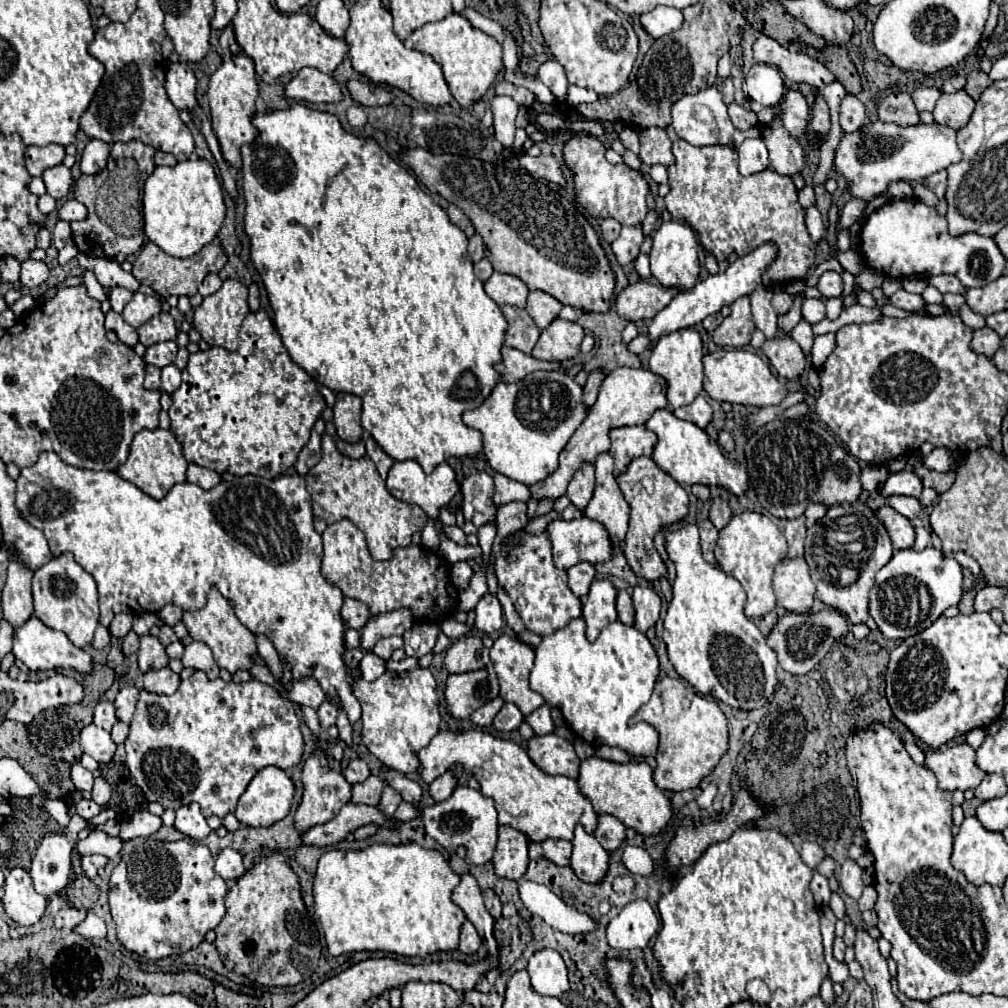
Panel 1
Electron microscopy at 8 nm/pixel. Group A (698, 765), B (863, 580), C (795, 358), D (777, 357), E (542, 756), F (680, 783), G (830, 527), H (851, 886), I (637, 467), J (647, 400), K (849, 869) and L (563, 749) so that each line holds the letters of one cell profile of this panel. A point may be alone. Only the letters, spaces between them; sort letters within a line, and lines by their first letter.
A F
B G
C D
E L
H K
I
J

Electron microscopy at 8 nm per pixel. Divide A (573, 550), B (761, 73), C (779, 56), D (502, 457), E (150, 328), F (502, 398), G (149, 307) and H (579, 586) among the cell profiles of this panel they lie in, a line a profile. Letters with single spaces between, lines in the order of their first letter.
A
B
C
D F
E
G
H

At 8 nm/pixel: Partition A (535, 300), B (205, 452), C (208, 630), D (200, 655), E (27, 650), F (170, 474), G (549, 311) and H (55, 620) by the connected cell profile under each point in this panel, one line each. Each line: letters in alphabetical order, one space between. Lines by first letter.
A G
B
C
D
E
F
H

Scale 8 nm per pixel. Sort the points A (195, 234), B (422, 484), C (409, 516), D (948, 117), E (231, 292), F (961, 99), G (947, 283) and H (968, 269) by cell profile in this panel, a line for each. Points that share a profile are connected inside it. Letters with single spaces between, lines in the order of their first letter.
A
B
C
D F
E
G
H

